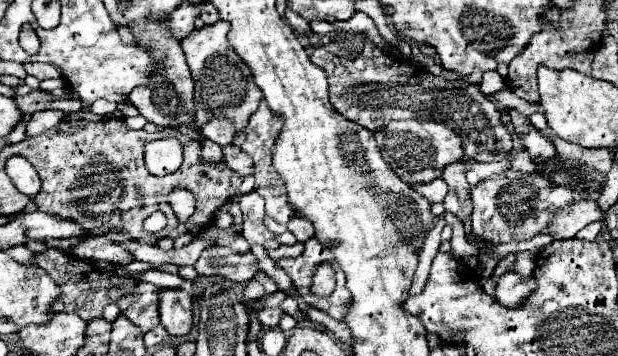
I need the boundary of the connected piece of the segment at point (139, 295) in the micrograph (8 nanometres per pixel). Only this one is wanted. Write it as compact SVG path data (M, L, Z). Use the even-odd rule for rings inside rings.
M136 282L134 292L128 296L120 296L116 300L118 308L134 322L140 326L142 332L148 332L148 328L154 328L158 320L158 286L146 284L146 282Z

